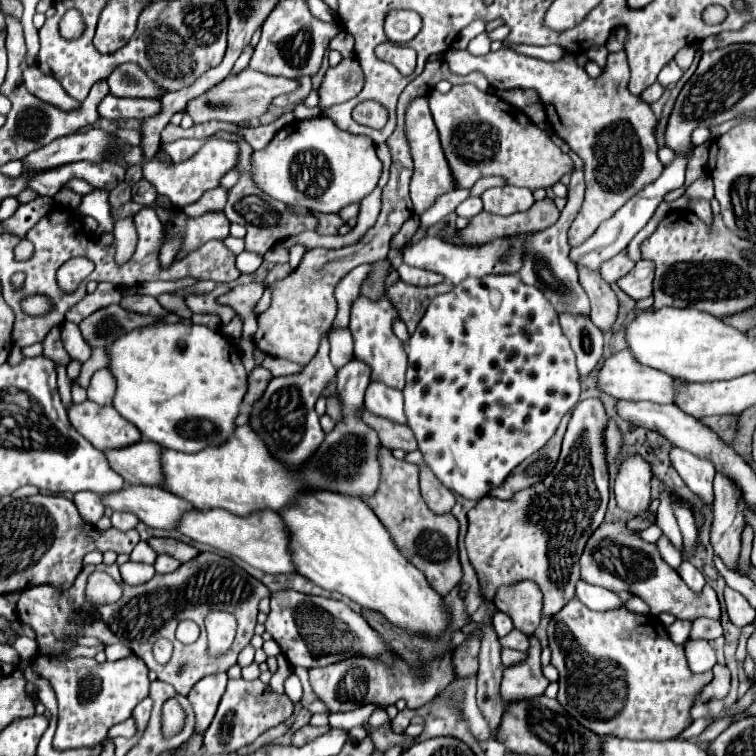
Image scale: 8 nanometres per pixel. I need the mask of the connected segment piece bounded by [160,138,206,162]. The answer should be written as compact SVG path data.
M182 138L182 140L176 140L176 142L168 142L168 144L164 144L164 146L160 146L174 162L178 160L178 162L182 162L182 160L186 160L186 158L190 158L194 152L196 152L196 148L198 146L202 146L206 140L202 138L202 140L186 140L186 138Z

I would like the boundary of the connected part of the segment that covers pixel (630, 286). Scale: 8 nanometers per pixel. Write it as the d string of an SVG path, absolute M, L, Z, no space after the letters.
M638 260L634 270L620 278L618 286L634 300L644 300L652 296L652 280L654 280L654 262Z

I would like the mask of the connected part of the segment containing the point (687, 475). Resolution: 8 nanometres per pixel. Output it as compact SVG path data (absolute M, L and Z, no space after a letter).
M680 448L670 450L670 462L682 476L684 484L704 502L704 506L712 506L712 502L714 502L712 480L716 474L712 462L696 458L694 454L680 450Z

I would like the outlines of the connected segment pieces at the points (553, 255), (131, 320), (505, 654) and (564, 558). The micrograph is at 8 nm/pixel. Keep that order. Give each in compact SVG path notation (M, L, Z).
M574 170L572 178L570 178L570 186L568 186L568 198L566 198L568 204L566 204L566 208L562 210L556 224L548 226L542 232L536 232L528 240L528 244L526 244L528 258L524 258L526 264L520 270L522 282L530 284L530 286L536 286L550 300L550 304L554 306L554 310L558 314L568 312L568 314L576 314L576 316L590 316L590 300L588 300L586 292L582 290L580 282L578 282L576 264L570 262L570 258L568 258L570 246L568 246L568 238L566 238L566 232L568 232L570 224L574 222L574 218L576 218L576 214L578 214L578 210L584 202L584 190L586 190L584 174L582 174L582 170Z
M112 304L94 312L86 320L82 320L80 332L92 348L98 348L98 346L110 346L112 342L116 342L118 338L116 330L130 332L134 328L152 324L156 320L162 320L162 318L144 318L144 316L124 310L120 304Z
M504 648L502 650L502 666L508 668L508 666L514 666L518 662L524 662L528 656L524 652L518 652L518 650L510 650L510 648Z
M586 398L578 402L564 434L562 454L558 458L556 470L552 470L544 482L516 492L510 500L486 496L468 512L470 526L466 534L466 548L478 574L484 598L494 600L502 586L514 586L522 580L532 580L544 592L544 614L554 616L574 596L574 588L580 578L580 556L594 530L604 522L608 506L608 464L604 464L604 444L600 442L604 426L606 410L600 398Z

